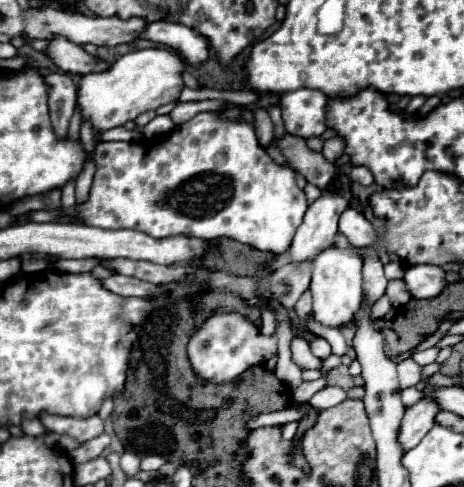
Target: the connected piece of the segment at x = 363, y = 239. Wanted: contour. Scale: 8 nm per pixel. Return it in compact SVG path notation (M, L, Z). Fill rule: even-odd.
M347 208L339 216L339 232L345 234L349 238L349 244L355 248L367 248L377 240L371 222L365 218L363 212L355 208Z

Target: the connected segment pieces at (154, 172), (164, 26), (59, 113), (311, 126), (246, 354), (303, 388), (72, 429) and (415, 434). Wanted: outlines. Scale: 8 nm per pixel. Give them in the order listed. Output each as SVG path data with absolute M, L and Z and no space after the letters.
M199 112L161 140L99 142L95 164L97 172L89 198L83 204L75 204L77 218L95 228L139 230L153 238L185 234L211 240L225 236L257 250L285 254L307 210L307 198L297 186L295 174L269 158L251 134L251 124L241 118L221 118L217 112Z
M151 22L141 36L179 52L193 66L203 64L209 58L209 40L179 22Z
M65 72L47 74L45 84L47 84L47 104L49 104L53 132L57 134L59 140L65 140L69 120L75 112L77 88L75 88L71 76Z
M309 88L287 92L281 96L279 106L283 110L283 122L289 134L309 138L321 136L327 130L327 96L323 92Z
M217 308L207 320L203 320L203 324L189 336L187 342L187 356L195 376L215 386L235 380L247 368L265 364L275 354L277 354L275 334L265 336L259 332L259 328L255 328L255 324L247 316L239 312L223 312L221 308Z
M321 376L319 380L315 380L315 382L303 382L295 392L293 392L293 400L297 402L297 404L303 404L303 402L307 402L315 392L319 392L321 388L325 388L327 386L327 376Z
M39 414L41 424L55 434L69 434L77 442L87 442L103 432L103 420L95 414L89 418L75 418L75 416L57 416L57 414Z
M429 398L419 400L417 404L405 410L401 424L401 444L405 444L405 450L415 448L421 442L421 438L429 432L429 428L433 428L439 410L439 404Z

